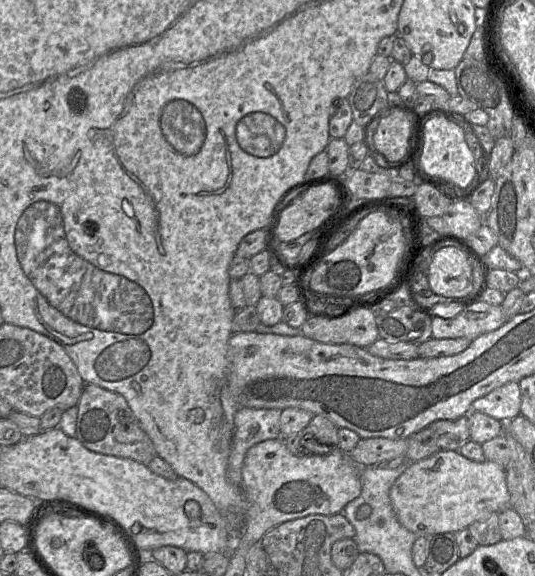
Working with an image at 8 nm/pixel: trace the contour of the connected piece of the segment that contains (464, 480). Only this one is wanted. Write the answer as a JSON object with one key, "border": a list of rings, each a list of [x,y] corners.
{"border":[[[441,451],[410,462],[395,480],[390,501],[399,523],[417,536],[456,533],[509,506],[505,469],[491,461],[474,462],[458,451]]]}

